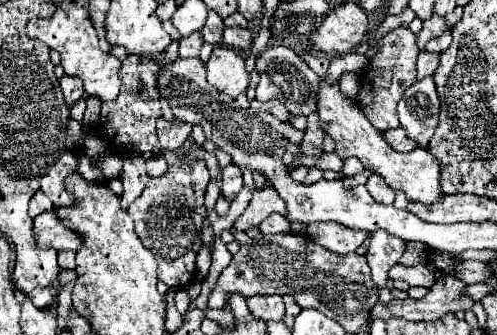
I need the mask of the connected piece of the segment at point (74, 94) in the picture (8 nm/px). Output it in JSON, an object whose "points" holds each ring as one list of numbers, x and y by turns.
{"points":[[62,76,62,78,60,78,60,88,62,88,62,94,64,94,64,100,66,100,66,106,68,106,68,108,70,108,78,98,82,98,82,94,84,94,82,80,76,78,76,76]]}

